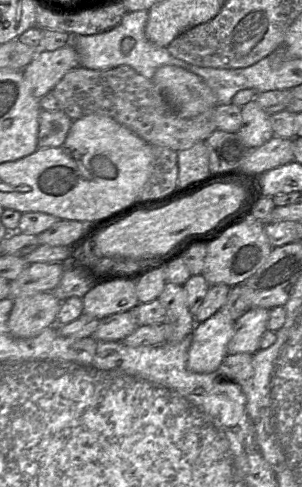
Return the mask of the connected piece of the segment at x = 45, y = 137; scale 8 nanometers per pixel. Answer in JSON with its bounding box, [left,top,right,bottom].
[38,110,73,148]

